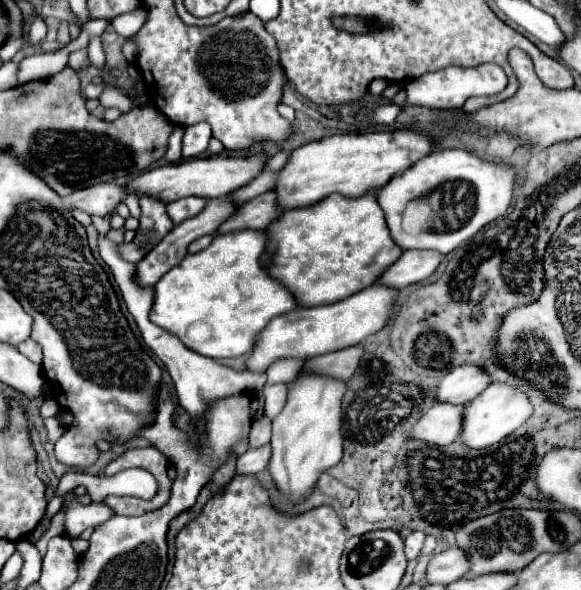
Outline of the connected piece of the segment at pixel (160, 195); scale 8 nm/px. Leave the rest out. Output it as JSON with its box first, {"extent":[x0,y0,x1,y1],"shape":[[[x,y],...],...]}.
{"extent":[123,155,265,203],"shape":[[[213,155],[205,159],[191,159],[185,163],[173,163],[173,165],[145,171],[143,175],[137,175],[131,181],[127,181],[123,187],[125,187],[125,193],[135,193],[139,199],[141,195],[149,195],[151,199],[161,199],[163,203],[177,201],[177,199],[191,197],[191,195],[203,197],[203,199],[215,199],[219,195],[207,195],[207,193],[221,193],[225,197],[233,189],[249,183],[263,169],[263,165],[265,165],[265,155],[249,157],[249,159]]]}

